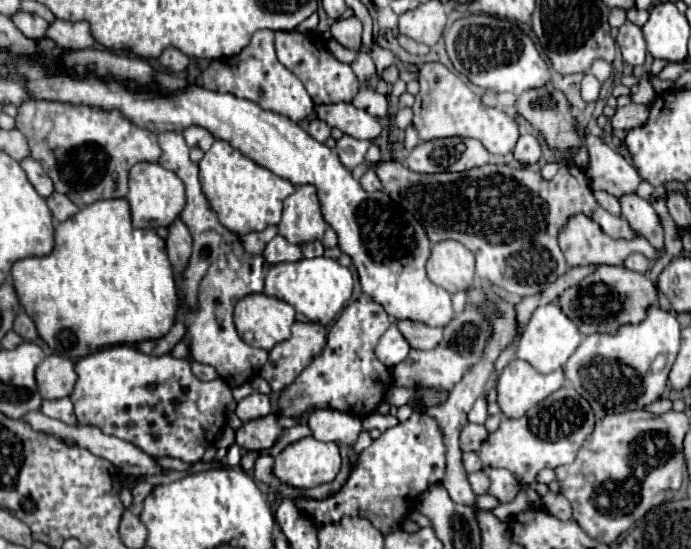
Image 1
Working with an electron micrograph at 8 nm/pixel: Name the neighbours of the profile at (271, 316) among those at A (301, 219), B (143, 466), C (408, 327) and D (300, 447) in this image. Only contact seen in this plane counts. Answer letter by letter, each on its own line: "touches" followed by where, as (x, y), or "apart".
A: apart
B: apart
C: apart
D: apart

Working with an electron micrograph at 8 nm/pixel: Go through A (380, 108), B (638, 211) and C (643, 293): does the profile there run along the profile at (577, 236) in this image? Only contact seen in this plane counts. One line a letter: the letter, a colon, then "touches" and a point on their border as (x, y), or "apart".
A: apart
B: touches (649, 241)
C: touches (610, 264)

